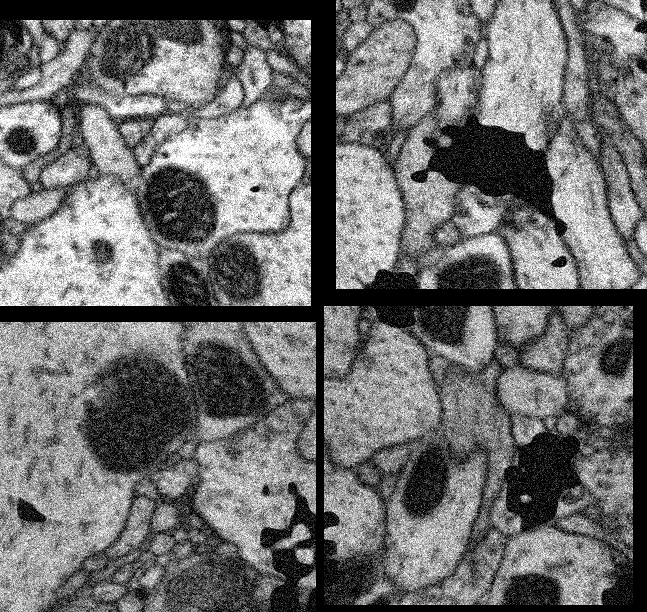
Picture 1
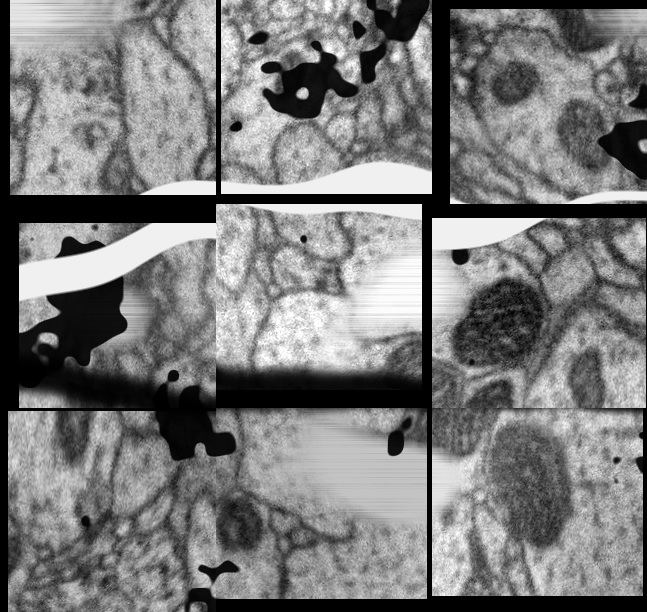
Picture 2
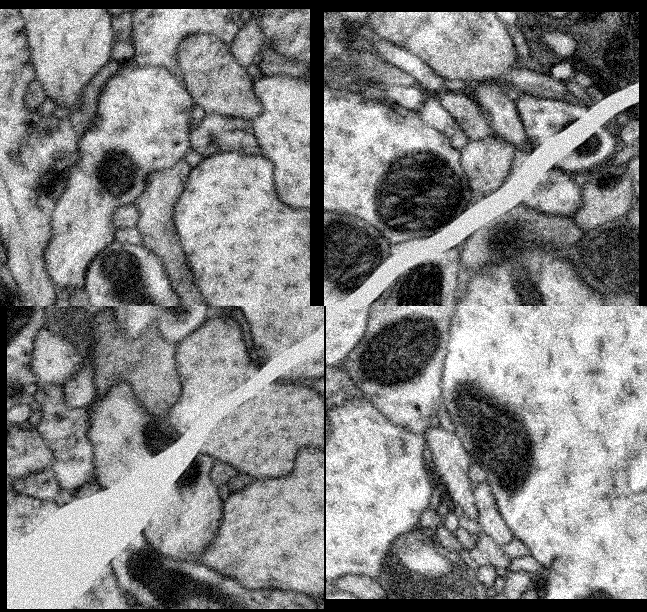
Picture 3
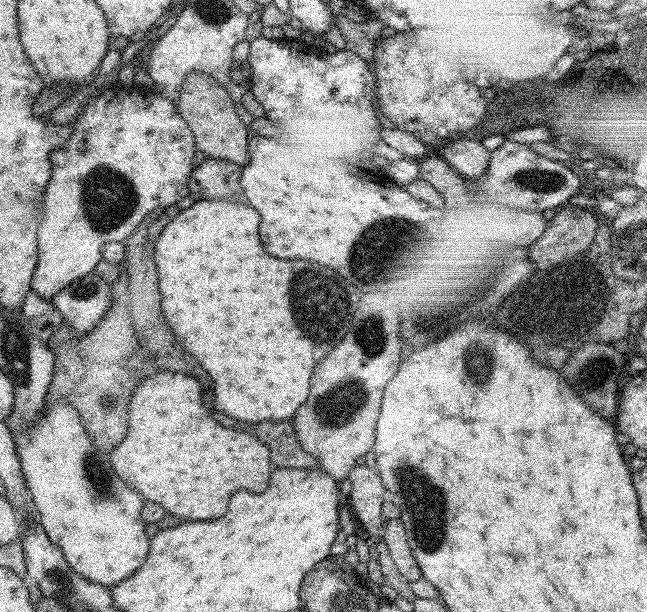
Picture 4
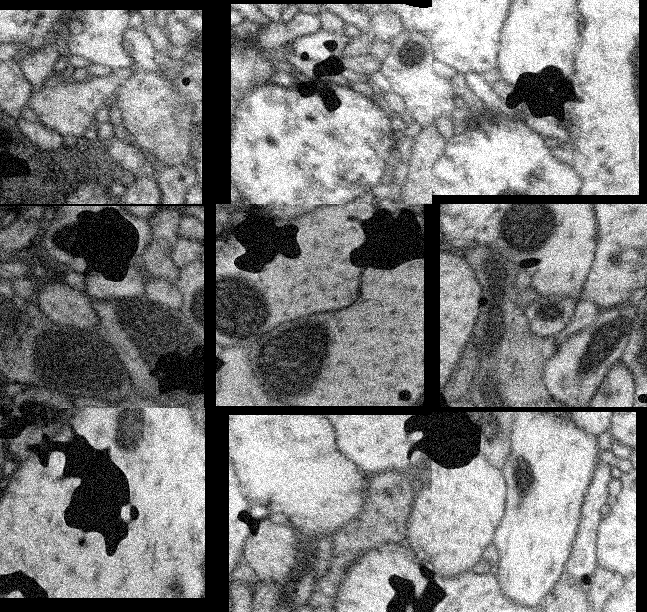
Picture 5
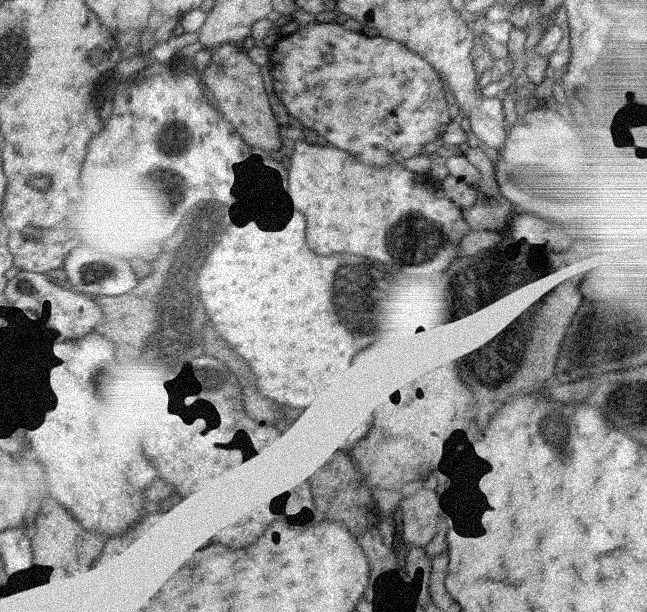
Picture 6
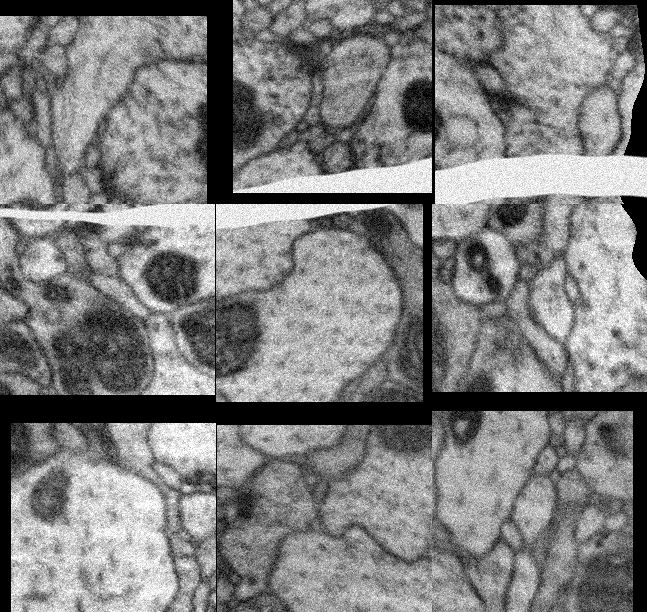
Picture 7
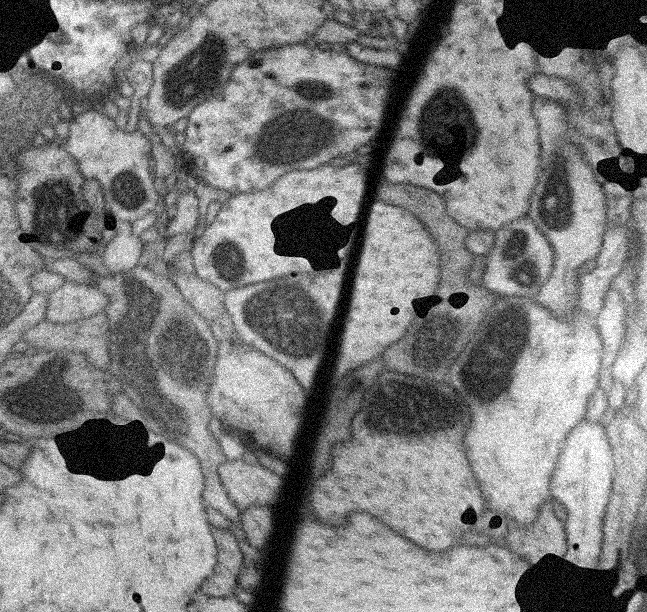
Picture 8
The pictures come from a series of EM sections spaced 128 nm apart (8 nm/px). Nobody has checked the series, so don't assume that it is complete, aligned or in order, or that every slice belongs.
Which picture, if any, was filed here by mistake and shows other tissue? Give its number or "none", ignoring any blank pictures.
none

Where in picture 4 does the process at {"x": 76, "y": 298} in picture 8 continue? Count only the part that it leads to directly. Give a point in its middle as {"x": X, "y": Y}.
{"x": 571, "y": 231}

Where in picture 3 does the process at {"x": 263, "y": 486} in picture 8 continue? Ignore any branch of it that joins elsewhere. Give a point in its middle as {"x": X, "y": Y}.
{"x": 451, "y": 464}

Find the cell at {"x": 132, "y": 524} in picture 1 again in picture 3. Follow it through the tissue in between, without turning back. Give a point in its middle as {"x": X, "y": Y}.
{"x": 490, "y": 522}

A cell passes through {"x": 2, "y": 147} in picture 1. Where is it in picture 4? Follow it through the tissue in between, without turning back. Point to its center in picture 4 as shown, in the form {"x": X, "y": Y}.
{"x": 519, "y": 178}

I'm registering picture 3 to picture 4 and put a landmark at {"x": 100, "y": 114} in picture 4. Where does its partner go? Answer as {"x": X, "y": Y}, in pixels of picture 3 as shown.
{"x": 104, "y": 83}

